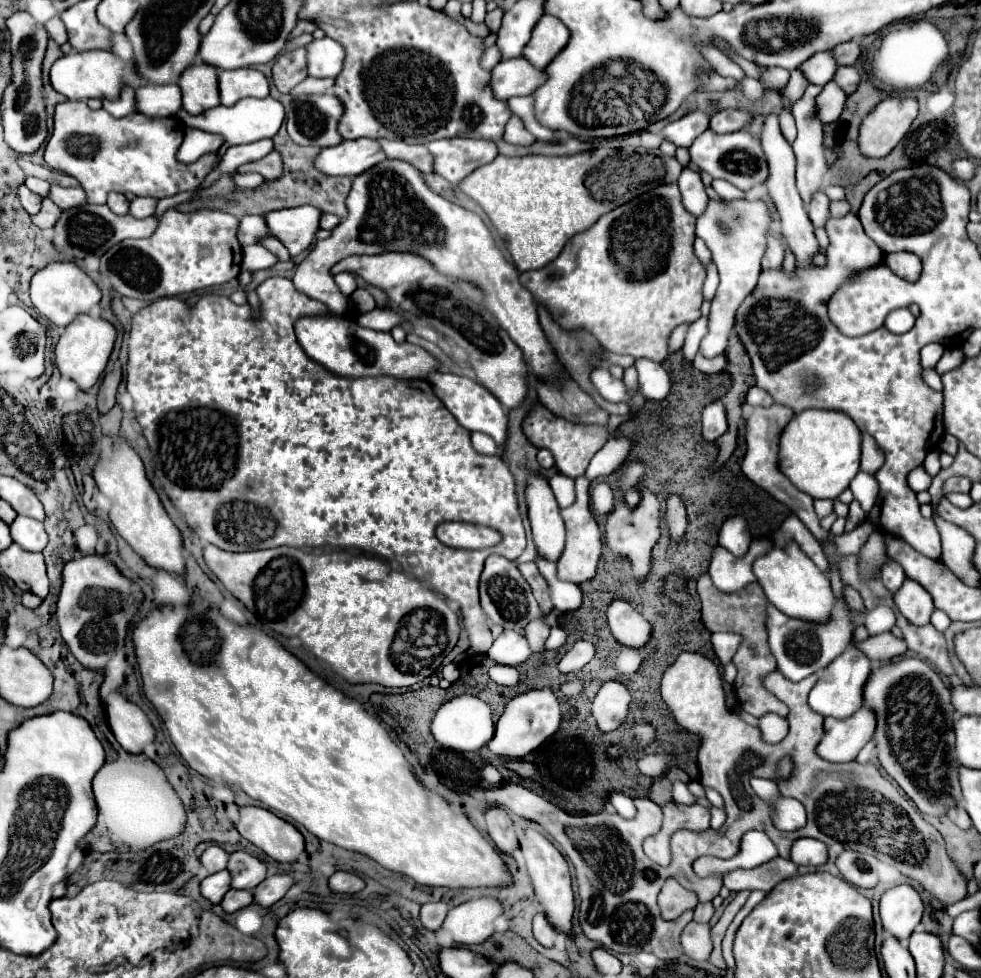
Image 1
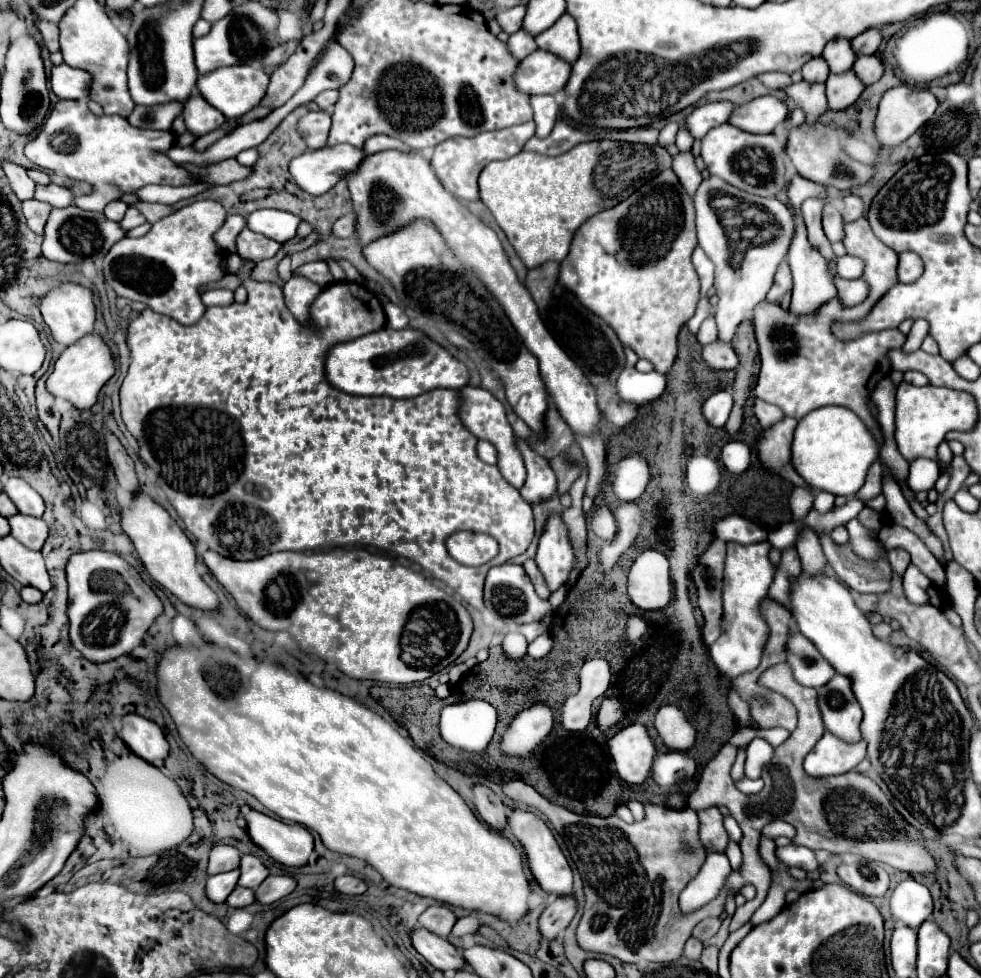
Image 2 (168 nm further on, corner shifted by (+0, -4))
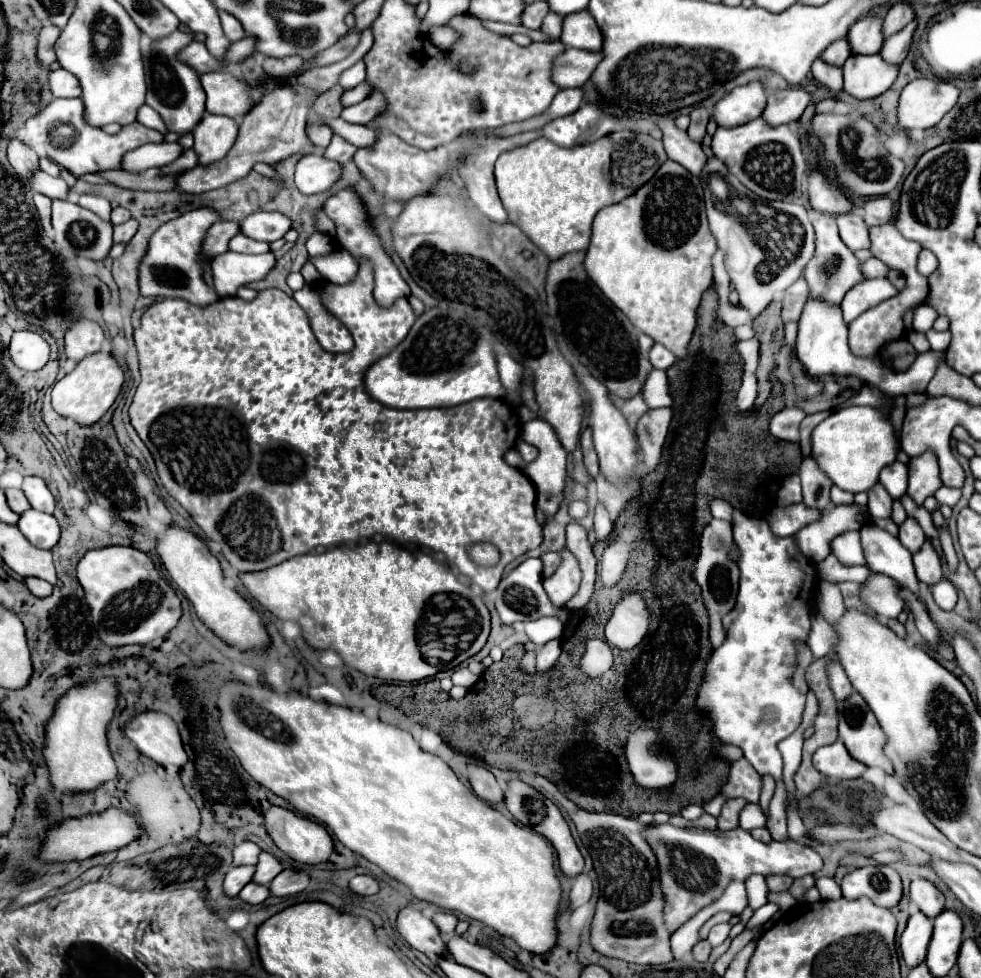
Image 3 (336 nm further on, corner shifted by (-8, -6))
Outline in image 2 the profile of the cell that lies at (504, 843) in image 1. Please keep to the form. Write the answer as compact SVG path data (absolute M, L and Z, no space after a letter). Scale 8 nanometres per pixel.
M474 785L474 805L480 813L480 817L492 827L502 831L506 827L508 807L500 801L500 797L488 789L486 785Z

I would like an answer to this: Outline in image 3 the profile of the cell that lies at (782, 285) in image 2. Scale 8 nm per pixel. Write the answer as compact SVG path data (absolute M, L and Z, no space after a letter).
M800 277L792 287L788 287L788 291L784 293L782 299L782 321L798 321L802 307L806 303L808 297L808 285L804 283L804 277Z

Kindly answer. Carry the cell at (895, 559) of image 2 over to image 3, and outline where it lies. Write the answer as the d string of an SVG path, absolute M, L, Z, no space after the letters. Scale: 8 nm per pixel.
M908 517L908 519L900 525L900 535L898 535L898 539L900 539L900 543L902 543L904 547L908 547L910 553L920 551L920 547L926 543L926 535L922 533L918 521L912 519L912 517Z

